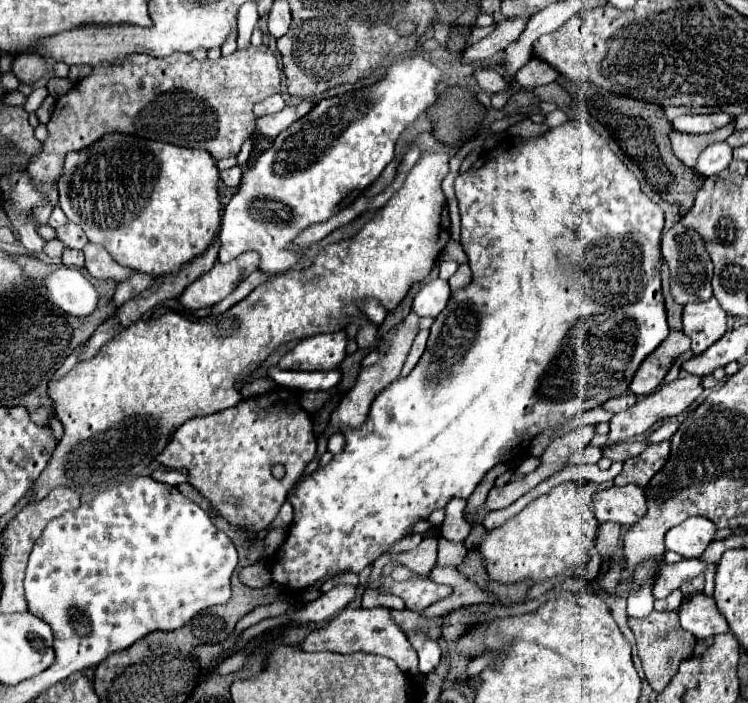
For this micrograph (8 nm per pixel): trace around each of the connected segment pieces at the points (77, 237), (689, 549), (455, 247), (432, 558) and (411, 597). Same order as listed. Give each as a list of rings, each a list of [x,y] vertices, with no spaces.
[[[68,223],[64,227],[58,227],[56,231],[58,231],[58,239],[72,249],[82,249],[88,243],[84,231],[76,223]]]
[[[690,517],[666,533],[666,549],[682,557],[700,557],[714,541],[716,525],[706,517]]]
[[[448,239],[448,243],[446,243],[446,247],[444,247],[444,251],[442,251],[440,257],[444,257],[444,259],[454,259],[454,261],[458,261],[458,263],[466,263],[466,261],[468,261],[466,253],[464,253],[462,247],[458,245],[458,241],[454,241],[454,239]]]
[[[426,537],[422,540],[420,545],[416,549],[410,549],[410,551],[404,551],[404,553],[386,553],[386,555],[380,555],[372,569],[374,571],[382,571],[382,567],[390,561],[396,561],[396,563],[402,563],[406,565],[408,569],[416,571],[420,575],[428,575],[436,564],[438,553],[438,539],[434,537]]]
[[[386,577],[380,591],[384,591],[384,593],[390,591],[390,593],[402,597],[408,609],[420,611],[420,609],[426,609],[428,605],[432,605],[434,601],[450,595],[452,587],[438,585],[430,579],[410,579],[410,581],[398,583],[398,581],[392,581],[390,577]]]

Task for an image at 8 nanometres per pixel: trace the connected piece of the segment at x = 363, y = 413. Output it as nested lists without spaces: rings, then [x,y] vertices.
[[[410,313],[410,315],[402,321],[402,325],[398,327],[398,333],[394,335],[394,339],[390,341],[390,349],[386,351],[384,359],[382,359],[378,365],[360,371],[356,385],[346,393],[346,397],[340,401],[340,405],[336,407],[336,411],[334,411],[332,417],[330,417],[330,425],[334,427],[334,433],[342,433],[346,427],[358,429],[358,427],[366,421],[368,411],[370,411],[370,405],[372,405],[372,401],[376,399],[376,395],[400,377],[400,371],[402,371],[402,365],[404,365],[406,355],[408,355],[408,351],[410,351],[412,339],[416,337],[416,323],[418,323],[418,315],[416,315],[416,313]]]

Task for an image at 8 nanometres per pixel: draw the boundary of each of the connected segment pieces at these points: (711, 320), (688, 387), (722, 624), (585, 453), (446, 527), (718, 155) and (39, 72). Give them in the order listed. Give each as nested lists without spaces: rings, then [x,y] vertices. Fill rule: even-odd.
[[[712,297],[706,303],[692,303],[684,307],[684,333],[692,341],[692,355],[704,353],[726,333],[726,313]]]
[[[688,375],[688,377],[684,377],[684,379],[676,379],[676,381],[668,383],[668,385],[662,385],[658,391],[650,393],[648,397],[644,397],[642,401],[638,401],[638,403],[636,403],[634,407],[630,407],[628,411],[616,413],[616,415],[610,419],[608,441],[610,441],[610,443],[620,443],[620,441],[624,441],[624,439],[642,435],[642,433],[644,433],[646,429],[650,429],[656,421],[668,419],[668,417],[674,417],[674,415],[680,415],[700,393],[702,393],[700,377],[694,377],[694,375]]]
[[[694,593],[688,597],[686,603],[680,605],[680,625],[696,639],[728,633],[726,619],[722,617],[722,613],[718,613],[714,599],[706,597],[704,593]]]
[[[588,445],[582,451],[574,453],[570,457],[570,463],[578,463],[578,465],[580,463],[598,463],[600,457],[602,457],[602,449],[600,447],[594,447],[594,445]]]
[[[450,499],[446,505],[446,519],[442,523],[442,535],[448,541],[464,541],[472,529],[472,525],[464,517],[466,499]]]
[[[714,143],[698,157],[696,171],[702,177],[710,177],[710,175],[716,175],[722,169],[726,169],[726,165],[730,165],[730,161],[732,161],[732,147],[728,143]]]
[[[36,53],[16,55],[12,63],[12,73],[18,77],[20,83],[34,83],[46,75],[46,59]]]

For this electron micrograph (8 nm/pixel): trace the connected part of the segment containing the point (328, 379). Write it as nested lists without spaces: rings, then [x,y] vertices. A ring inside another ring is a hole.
[[[278,365],[268,369],[268,377],[274,379],[282,387],[298,389],[298,391],[324,391],[338,385],[341,373],[338,369],[331,371],[284,371]]]

